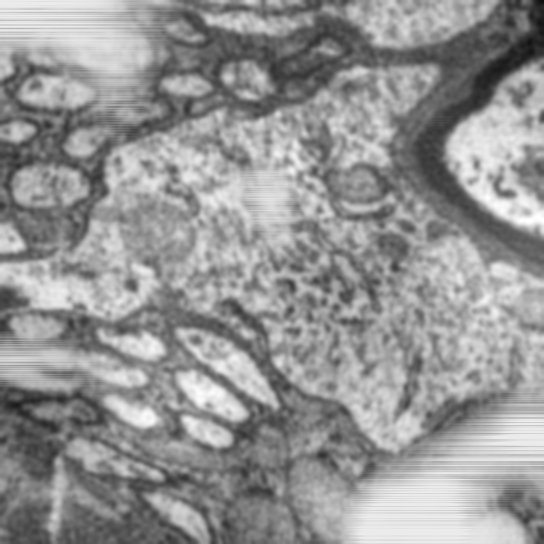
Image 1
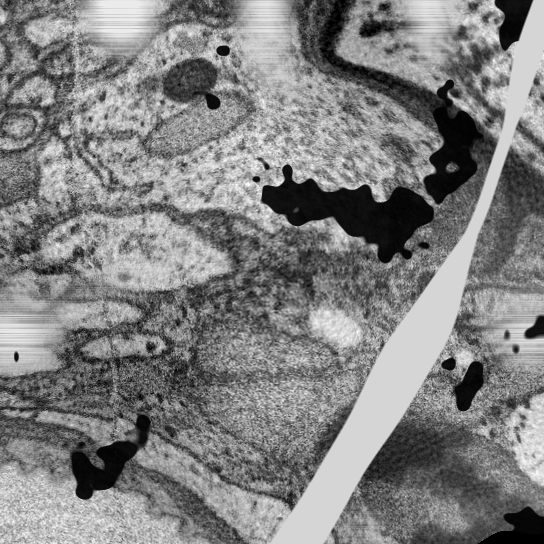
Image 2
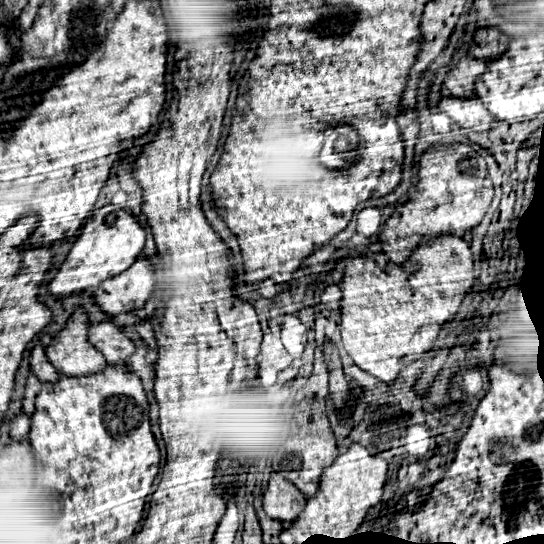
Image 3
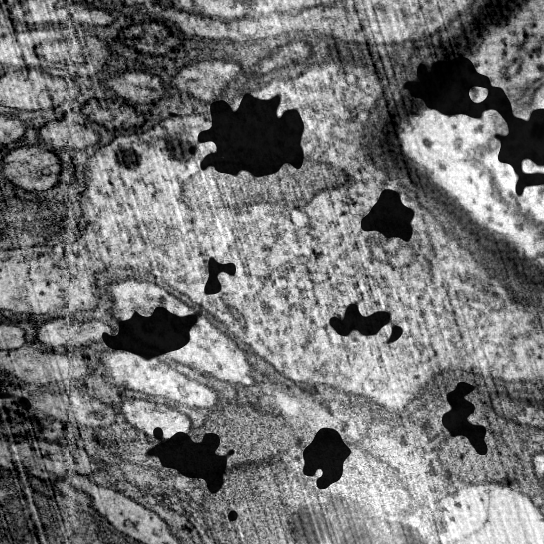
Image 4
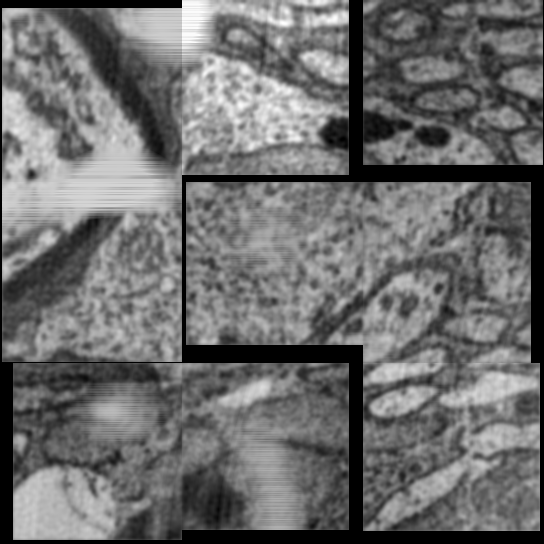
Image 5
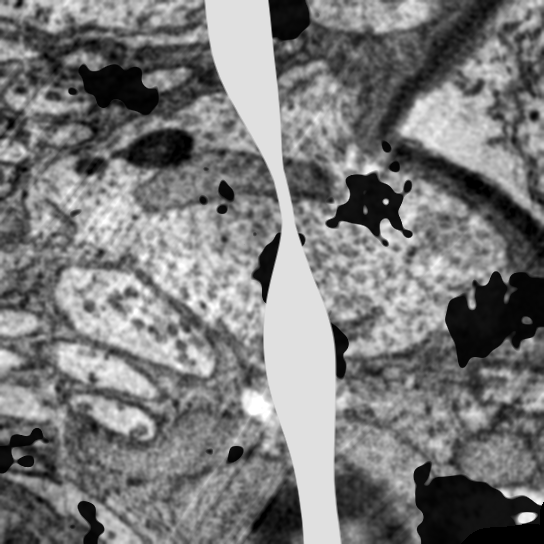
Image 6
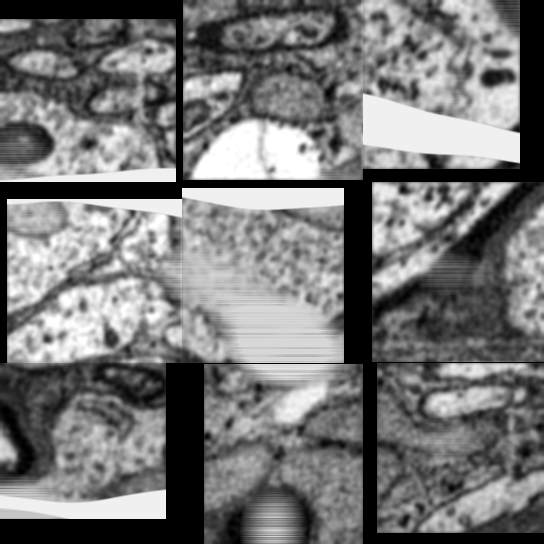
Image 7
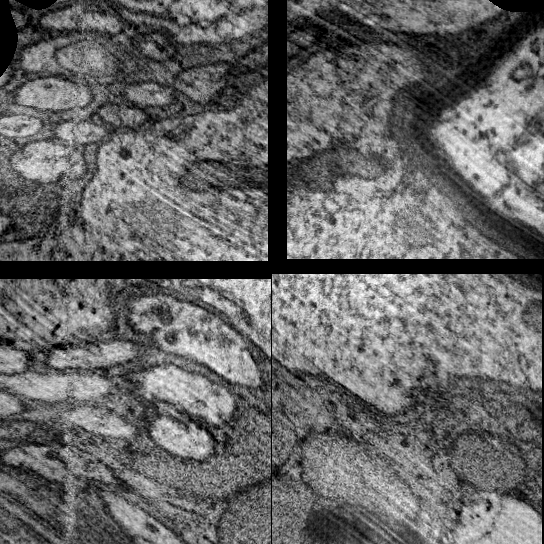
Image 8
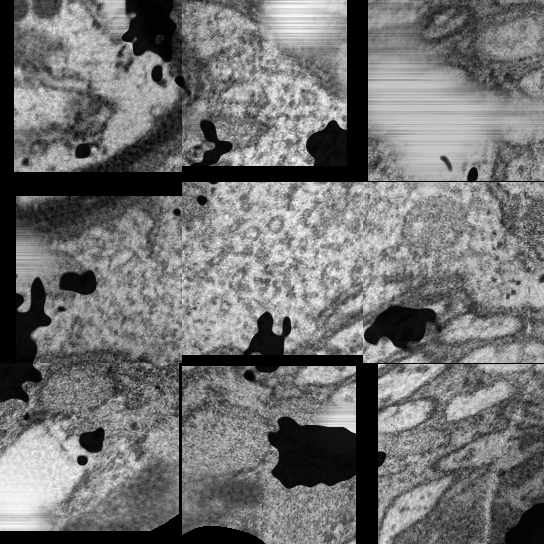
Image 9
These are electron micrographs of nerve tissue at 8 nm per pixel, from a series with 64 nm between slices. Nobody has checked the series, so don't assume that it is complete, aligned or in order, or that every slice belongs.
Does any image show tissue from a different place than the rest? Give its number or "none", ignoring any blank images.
3

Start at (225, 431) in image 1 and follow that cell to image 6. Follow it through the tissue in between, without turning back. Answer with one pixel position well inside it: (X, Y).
(116, 417)

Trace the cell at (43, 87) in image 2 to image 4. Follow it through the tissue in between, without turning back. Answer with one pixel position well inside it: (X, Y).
(54, 134)

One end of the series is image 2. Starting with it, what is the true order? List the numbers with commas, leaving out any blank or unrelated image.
2, 7, 6, 5, 4, 8, 9, 1

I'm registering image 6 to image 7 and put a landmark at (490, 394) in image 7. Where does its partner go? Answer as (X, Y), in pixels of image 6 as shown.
(79, 398)

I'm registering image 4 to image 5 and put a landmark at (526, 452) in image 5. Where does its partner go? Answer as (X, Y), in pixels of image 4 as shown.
(10, 471)

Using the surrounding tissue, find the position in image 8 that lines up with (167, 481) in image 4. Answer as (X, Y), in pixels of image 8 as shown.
(178, 499)

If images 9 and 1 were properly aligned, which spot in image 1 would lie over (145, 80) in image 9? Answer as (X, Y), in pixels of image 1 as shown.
(466, 141)

